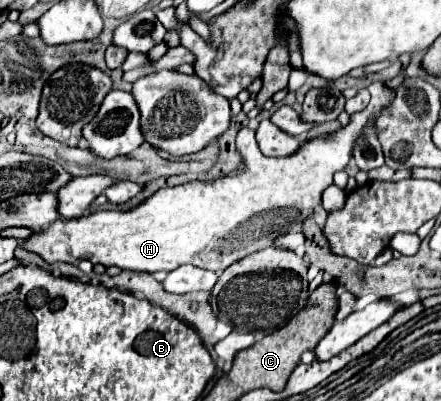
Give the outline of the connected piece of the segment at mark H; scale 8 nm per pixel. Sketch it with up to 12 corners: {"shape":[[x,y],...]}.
{"shape":[[383,82],[349,126],[285,158],[163,188],[129,212],[55,220],[23,240],[45,262],[223,272],[321,204]]}

